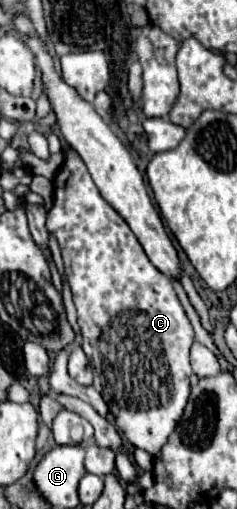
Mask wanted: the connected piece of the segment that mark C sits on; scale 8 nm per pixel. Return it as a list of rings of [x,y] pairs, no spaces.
[[[66,148],[64,154],[66,154],[64,164],[62,164],[60,172],[54,178],[54,206],[48,212],[46,228],[56,234],[60,250],[62,250],[62,260],[64,260],[68,282],[72,286],[72,298],[74,298],[74,306],[76,306],[76,314],[78,314],[78,326],[80,326],[80,334],[82,334],[82,348],[86,348],[88,360],[92,362],[92,368],[94,368],[94,386],[102,394],[104,402],[108,404],[108,410],[114,416],[114,424],[118,426],[118,430],[124,432],[124,436],[128,438],[130,444],[134,444],[136,448],[146,450],[150,456],[156,456],[160,452],[162,444],[168,440],[168,436],[176,428],[176,424],[178,424],[178,420],[180,420],[180,416],[184,412],[184,406],[188,402],[188,396],[190,396],[190,374],[192,374],[192,368],[190,368],[188,352],[190,352],[190,346],[194,342],[194,330],[192,330],[192,324],[190,324],[190,320],[188,320],[188,316],[186,316],[186,312],[184,312],[184,308],[182,308],[182,304],[180,304],[180,300],[178,300],[178,296],[176,296],[176,292],[172,288],[170,278],[166,274],[162,274],[148,260],[148,256],[144,254],[138,238],[134,236],[134,232],[126,224],[126,220],[100,196],[100,192],[98,192],[96,184],[92,182],[90,172],[88,172],[86,164],[82,162],[82,158],[72,148]]]

